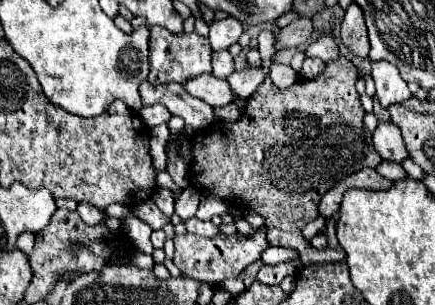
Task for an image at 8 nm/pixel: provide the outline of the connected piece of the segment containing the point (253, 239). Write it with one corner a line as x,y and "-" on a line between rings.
259,227
255,233
251,235
243,235
243,237
229,237
229,235
215,235
213,239
207,237
195,237
191,233
187,235
177,235
175,237
175,259
173,263
179,267
179,271
185,277
191,279
199,279
199,281
207,281
207,283
223,283
225,279
237,277
245,267
249,267
251,263
261,259
261,253
271,247
271,243
267,243
267,227

